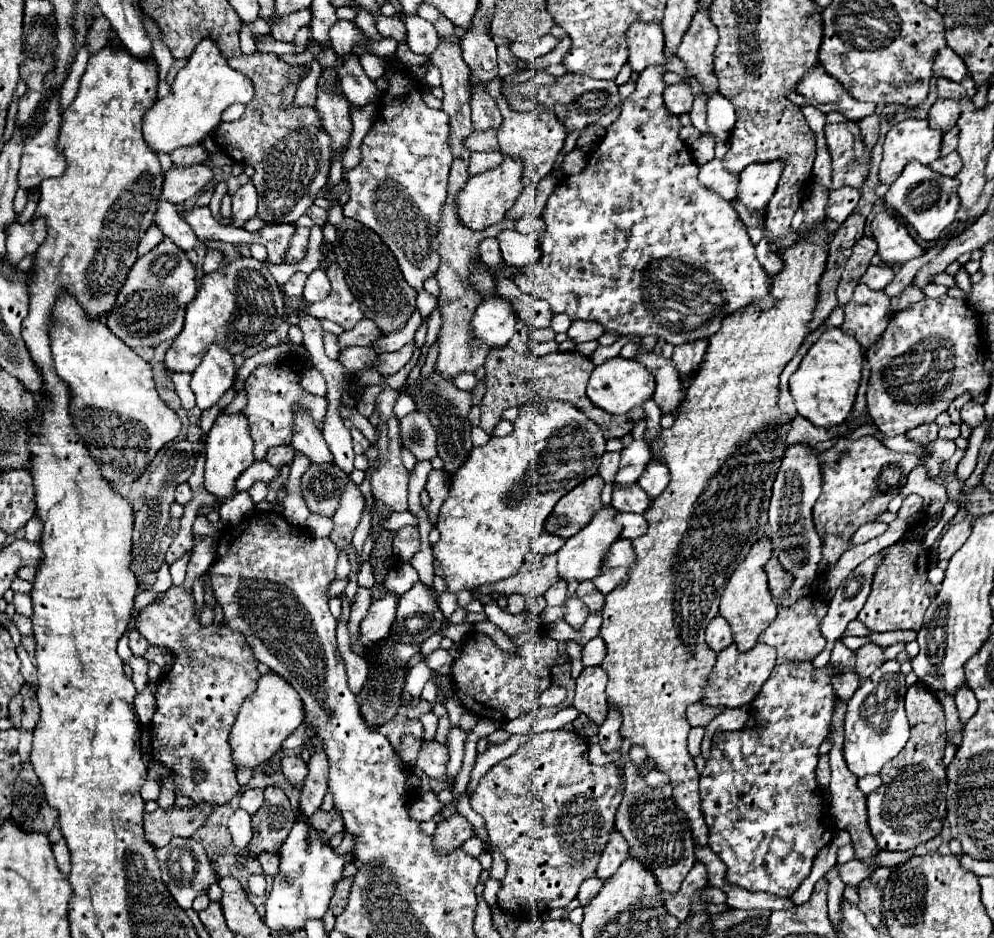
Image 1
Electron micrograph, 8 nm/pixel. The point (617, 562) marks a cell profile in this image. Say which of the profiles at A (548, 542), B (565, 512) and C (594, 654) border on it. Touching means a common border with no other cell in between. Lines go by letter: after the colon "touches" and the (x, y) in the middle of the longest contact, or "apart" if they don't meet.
A: apart
B: apart
C: apart

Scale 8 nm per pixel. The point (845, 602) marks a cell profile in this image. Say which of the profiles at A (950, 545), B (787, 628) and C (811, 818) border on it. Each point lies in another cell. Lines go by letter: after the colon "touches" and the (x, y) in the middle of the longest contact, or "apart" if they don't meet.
A: apart
B: touches (821, 633)
C: touches (818, 667)

